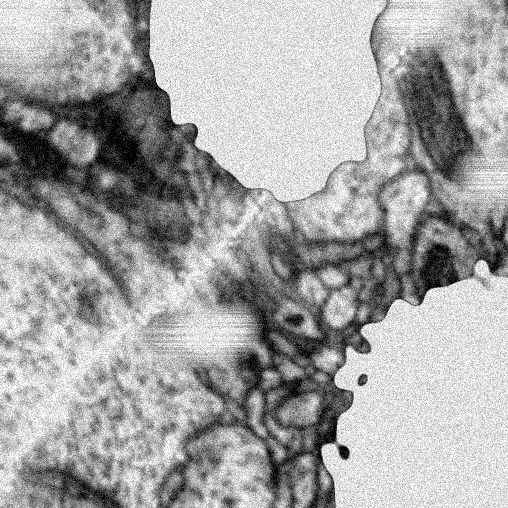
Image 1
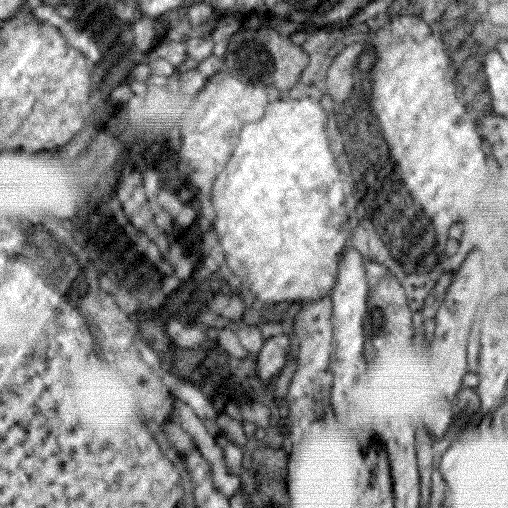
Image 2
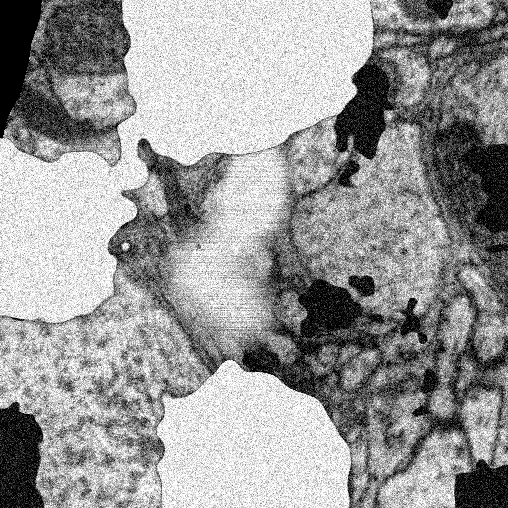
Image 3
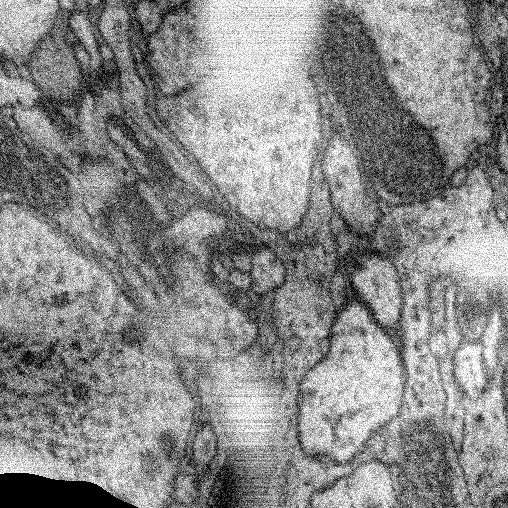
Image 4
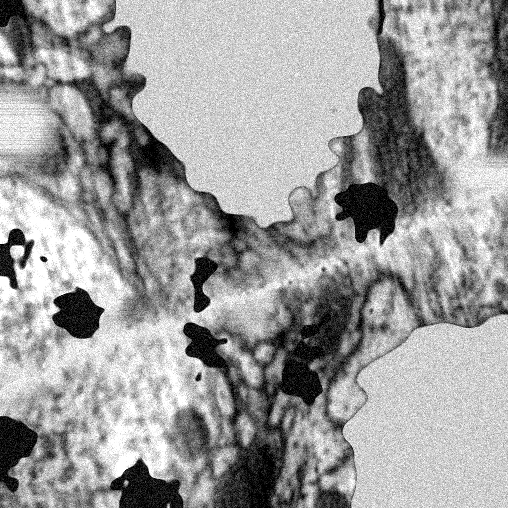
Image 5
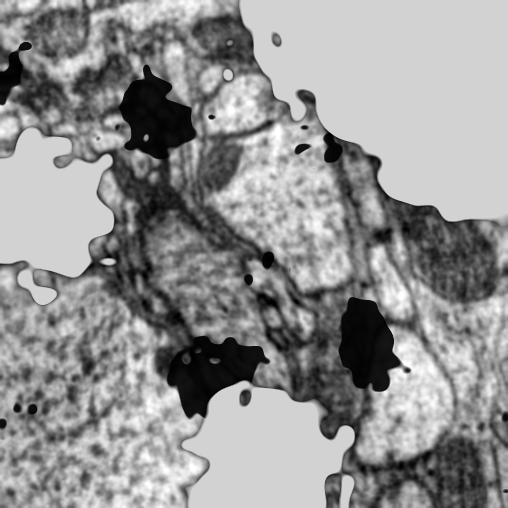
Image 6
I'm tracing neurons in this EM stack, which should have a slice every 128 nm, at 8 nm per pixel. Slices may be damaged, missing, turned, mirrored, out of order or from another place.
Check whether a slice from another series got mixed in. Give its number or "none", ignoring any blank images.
none

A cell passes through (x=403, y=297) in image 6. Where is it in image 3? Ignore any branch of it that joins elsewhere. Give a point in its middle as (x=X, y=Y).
(x=479, y=412)

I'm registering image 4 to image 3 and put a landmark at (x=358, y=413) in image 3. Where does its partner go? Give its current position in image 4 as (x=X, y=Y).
(x=277, y=317)

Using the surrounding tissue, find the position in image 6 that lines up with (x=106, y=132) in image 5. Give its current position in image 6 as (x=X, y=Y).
(x=133, y=199)

